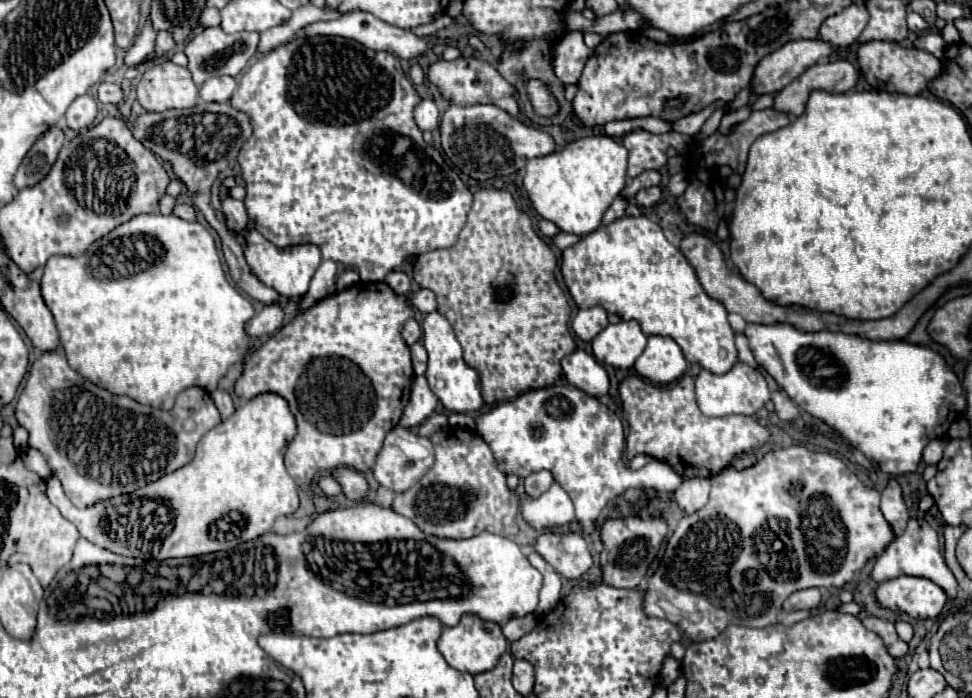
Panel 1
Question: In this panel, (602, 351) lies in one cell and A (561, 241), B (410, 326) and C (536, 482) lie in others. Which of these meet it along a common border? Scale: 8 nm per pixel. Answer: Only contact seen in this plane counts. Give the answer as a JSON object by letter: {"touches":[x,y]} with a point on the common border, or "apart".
{"A":"apart","B":"apart","C":"apart"}

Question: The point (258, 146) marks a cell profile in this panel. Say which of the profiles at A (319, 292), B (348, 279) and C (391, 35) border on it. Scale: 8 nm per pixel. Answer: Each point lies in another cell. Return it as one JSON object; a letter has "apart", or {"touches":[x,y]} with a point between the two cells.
{"A":{"touches":[331,259]},"B":{"touches":[355,270]},"C":{"touches":[358,43]}}

